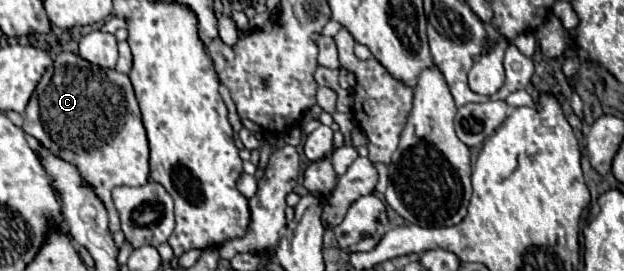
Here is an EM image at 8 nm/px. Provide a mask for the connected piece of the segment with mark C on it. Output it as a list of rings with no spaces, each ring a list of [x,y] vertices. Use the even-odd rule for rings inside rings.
[[[61,52],[41,76],[23,120],[27,134],[35,136],[51,154],[73,164],[95,188],[109,212],[109,230],[115,240],[115,232],[121,228],[111,190],[115,186],[143,186],[149,180],[149,144],[129,76],[99,68],[79,54]]]

